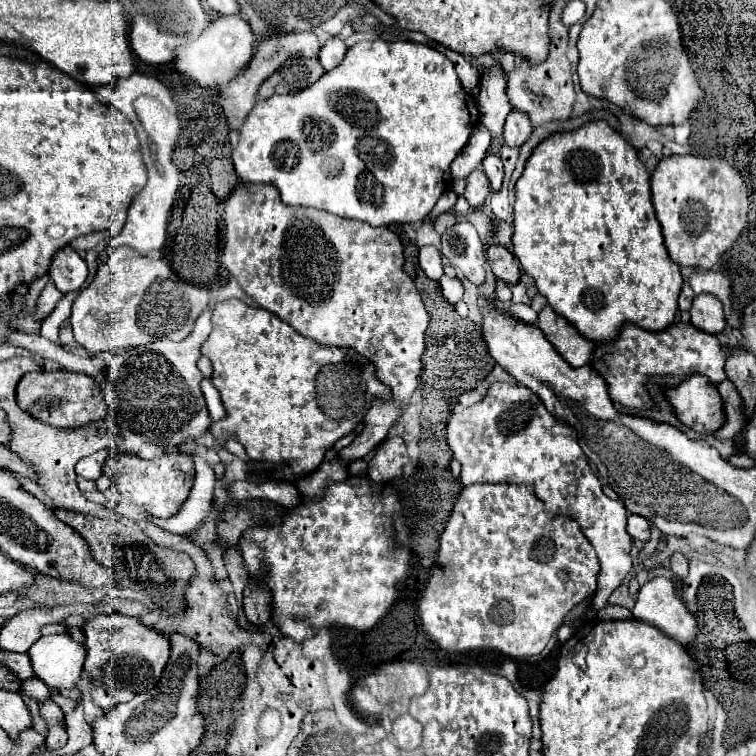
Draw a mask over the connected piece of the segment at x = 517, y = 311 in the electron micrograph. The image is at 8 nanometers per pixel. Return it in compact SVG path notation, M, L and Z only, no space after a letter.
M512 304L510 314L514 314L516 318L520 318L520 320L524 320L528 324L536 324L536 320L538 320L538 314L532 310L530 304Z

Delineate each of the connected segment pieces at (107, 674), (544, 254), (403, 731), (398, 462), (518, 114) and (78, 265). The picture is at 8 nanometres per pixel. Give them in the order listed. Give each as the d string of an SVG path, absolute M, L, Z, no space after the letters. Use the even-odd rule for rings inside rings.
M124 614L94 616L84 624L86 636L86 662L84 670L92 674L92 680L108 684L112 688L124 688L134 694L154 690L168 660L170 660L170 640L156 628L138 622L136 618Z
M594 120L594 122L584 124L578 130L556 132L556 134L544 138L534 148L532 156L528 158L522 176L518 178L518 182L514 186L514 192L516 192L514 236L512 236L514 254L520 262L520 266L526 270L526 274L534 278L538 292L542 296L546 296L548 304L560 316L570 320L570 324L574 324L582 336L586 336L592 342L606 342L606 340L614 340L614 334L618 334L622 322L626 322L626 320L632 324L638 324L640 328L646 328L646 330L662 330L674 322L674 316L678 310L678 294L680 294L680 286L682 286L682 276L680 276L680 266L670 260L670 256L664 248L660 222L656 220L652 198L650 198L650 174L646 172L646 168L638 156L638 150L634 146L630 146L626 142L626 138L620 132L616 132L606 120Z
M402 714L392 724L392 738L400 750L414 750L422 742L422 724L410 714Z
M398 436L388 438L376 448L372 460L368 462L368 478L372 482L388 482L400 478L408 462L410 458L406 454L404 440Z
M512 110L504 122L504 142L508 146L522 146L524 140L530 136L532 124L522 110Z
M64 246L52 258L48 274L56 284L56 288L66 294L66 292L78 290L84 284L88 276L88 268L86 268L86 262L70 246Z

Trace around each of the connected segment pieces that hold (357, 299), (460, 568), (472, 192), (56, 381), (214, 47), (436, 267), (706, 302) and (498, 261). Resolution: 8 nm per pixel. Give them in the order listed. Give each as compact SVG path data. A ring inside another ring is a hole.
M270 184L238 186L225 202L224 230L220 266L238 280L246 294L250 294L262 308L290 324L300 336L326 346L354 348L376 366L378 380L392 388L396 400L374 404L366 414L364 430L352 440L352 444L336 454L336 458L346 466L364 460L384 440L394 420L408 404L412 388L416 388L416 372L422 370L420 356L426 348L424 330L428 328L430 318L412 278L402 270L404 254L400 238L386 226L374 228L366 222L338 218L324 210L286 206L282 204L278 190Z
M472 484L470 488L464 488L452 508L450 520L440 536L440 552L436 560L436 570L430 576L424 596L420 600L420 620L428 636L444 650L450 652L464 652L464 650L480 650L480 648L494 648L506 656L512 656L515 660L524 660L538 655L538 662L544 659L544 648L552 640L552 632L560 628L562 618L580 602L584 602L588 596L596 592L596 574L598 574L598 558L592 548L592 544L582 536L578 524L574 520L550 520L546 512L542 512L542 502L530 492L530 488L514 486L514 484Z
M474 170L474 172L470 172L470 176L466 178L466 182L468 182L468 184L466 184L464 198L468 200L470 206L480 208L480 206L484 204L486 196L490 194L490 182L488 182L486 174L480 172L480 170Z
M40 370L40 372L24 374L16 386L16 402L20 410L60 430L90 426L92 422L100 422L108 414L108 406L102 394L98 392L96 380L92 380L86 374L68 372L68 370L54 370L54 372Z
M220 16L214 22L210 22L196 40L180 48L174 48L174 56L170 64L174 72L192 80L200 88L210 92L220 92L248 68L254 56L254 42L256 42L256 36L250 24L242 16ZM216 40L234 40L234 44L224 44Z
M434 246L420 248L418 262L420 262L420 268L426 272L426 276L432 280L440 280L440 276L444 274L442 272L442 256L440 256L438 248L434 248Z
M698 294L690 308L690 322L708 334L720 334L726 326L722 302L710 294Z
M492 244L486 248L486 256L488 256L488 264L496 278L504 280L506 284L518 284L520 266L508 248Z

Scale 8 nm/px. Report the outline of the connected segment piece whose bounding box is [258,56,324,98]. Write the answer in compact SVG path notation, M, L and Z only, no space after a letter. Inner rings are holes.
M292 58L262 84L262 88L258 90L258 98L304 90L312 86L322 74L324 66L318 58Z

